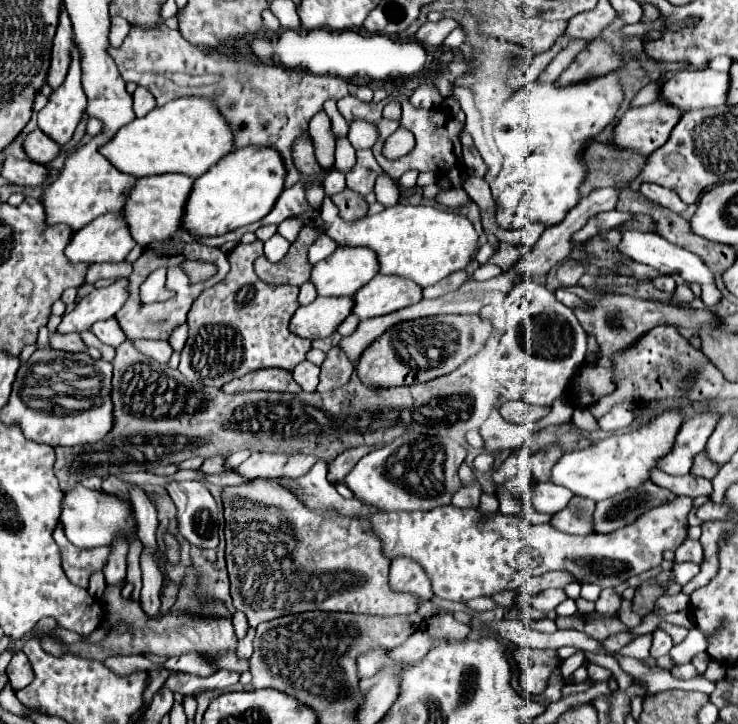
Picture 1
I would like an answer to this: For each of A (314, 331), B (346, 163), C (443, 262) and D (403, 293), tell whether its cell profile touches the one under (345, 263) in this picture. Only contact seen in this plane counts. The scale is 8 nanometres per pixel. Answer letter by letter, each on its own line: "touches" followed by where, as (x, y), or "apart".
A: touches (335, 295)
B: apart
C: touches (367, 247)
D: touches (365, 284)

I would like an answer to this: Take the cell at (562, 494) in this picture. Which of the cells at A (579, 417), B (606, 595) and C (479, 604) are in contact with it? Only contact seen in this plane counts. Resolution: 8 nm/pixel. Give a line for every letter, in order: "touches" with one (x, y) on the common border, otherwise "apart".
A: apart
B: apart
C: apart

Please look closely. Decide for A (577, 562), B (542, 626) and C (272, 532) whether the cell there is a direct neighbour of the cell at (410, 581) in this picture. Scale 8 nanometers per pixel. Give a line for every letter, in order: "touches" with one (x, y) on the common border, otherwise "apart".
A: touches (419, 565)
B: apart
C: touches (397, 590)

